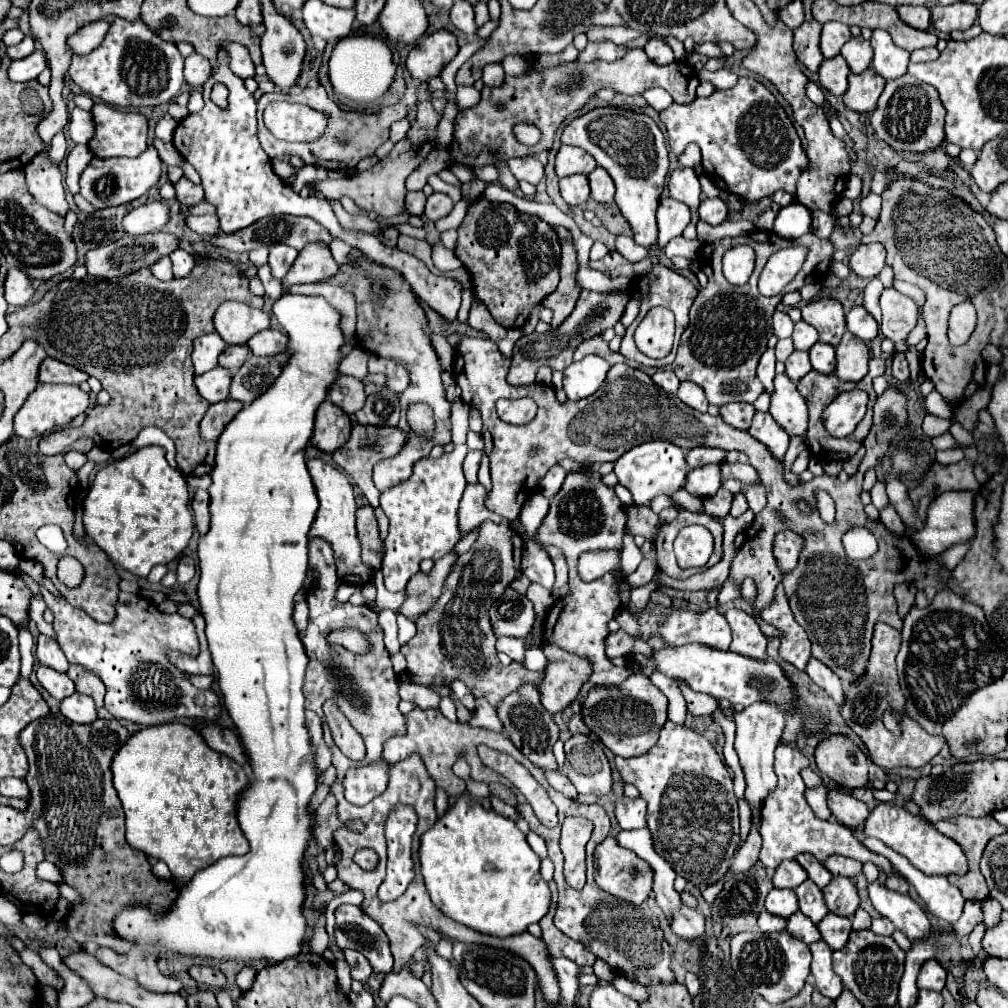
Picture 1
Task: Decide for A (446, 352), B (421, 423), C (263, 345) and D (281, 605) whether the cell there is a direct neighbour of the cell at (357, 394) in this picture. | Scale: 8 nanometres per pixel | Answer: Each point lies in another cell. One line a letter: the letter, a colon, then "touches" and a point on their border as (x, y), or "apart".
A: apart
B: apart
C: apart
D: touches (332, 386)

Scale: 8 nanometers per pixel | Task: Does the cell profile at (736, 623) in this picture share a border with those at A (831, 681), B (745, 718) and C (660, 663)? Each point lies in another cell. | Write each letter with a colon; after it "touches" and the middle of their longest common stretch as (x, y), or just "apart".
A: apart
B: apart
C: touches (746, 656)

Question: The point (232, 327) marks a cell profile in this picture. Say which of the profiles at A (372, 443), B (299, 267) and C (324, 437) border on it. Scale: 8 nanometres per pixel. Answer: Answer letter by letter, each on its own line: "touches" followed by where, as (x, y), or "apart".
A: apart
B: apart
C: apart

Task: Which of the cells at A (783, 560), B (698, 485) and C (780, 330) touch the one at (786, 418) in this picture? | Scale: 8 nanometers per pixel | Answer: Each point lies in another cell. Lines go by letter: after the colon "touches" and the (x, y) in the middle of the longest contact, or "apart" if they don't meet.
A: apart
B: apart
C: apart

